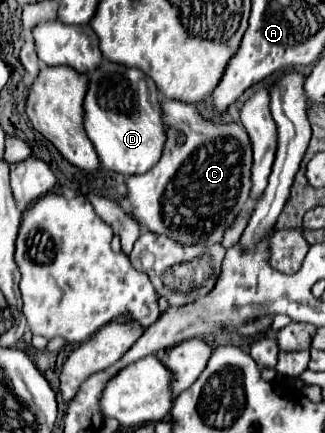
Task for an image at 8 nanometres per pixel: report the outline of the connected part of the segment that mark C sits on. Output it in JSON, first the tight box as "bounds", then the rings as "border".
{"bounds":[125,99,253,245],"border":[[[163,99],[163,113],[167,129],[167,145],[161,161],[143,175],[127,177],[125,201],[131,205],[131,217],[145,225],[151,233],[171,237],[181,245],[215,245],[223,239],[225,231],[233,225],[235,217],[249,201],[253,147],[241,123],[221,123],[203,117],[197,105]]]}

